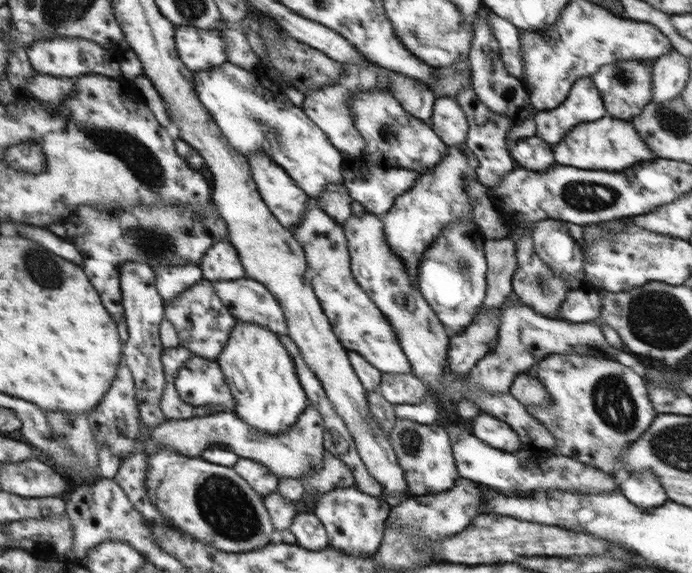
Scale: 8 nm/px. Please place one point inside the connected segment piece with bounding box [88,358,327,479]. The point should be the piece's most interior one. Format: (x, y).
(117, 422)

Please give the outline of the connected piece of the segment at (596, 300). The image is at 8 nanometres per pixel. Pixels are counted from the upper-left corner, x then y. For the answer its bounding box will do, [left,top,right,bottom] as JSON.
[558,288,600,322]

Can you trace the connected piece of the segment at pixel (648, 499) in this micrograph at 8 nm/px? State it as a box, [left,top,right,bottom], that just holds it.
[619,471,668,510]

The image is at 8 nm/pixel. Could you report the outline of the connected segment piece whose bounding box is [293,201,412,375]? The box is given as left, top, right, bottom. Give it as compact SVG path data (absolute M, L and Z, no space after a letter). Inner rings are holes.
M311 201L304 211L303 221L293 230L293 234L303 245L309 267L306 274L314 284L315 294L344 348L348 351L359 351L371 366L381 372L412 374L410 360L404 355L394 327L383 311L375 305L375 301L355 281L351 270L350 248L347 246L343 226Z

